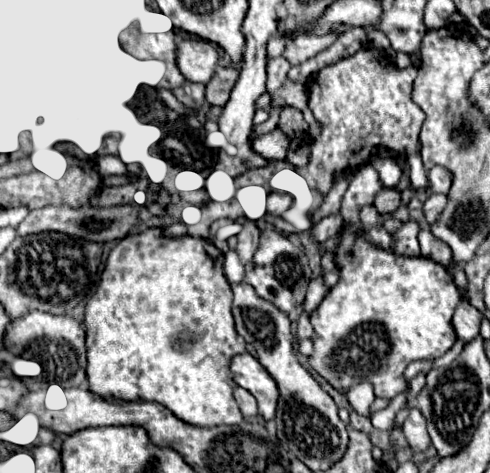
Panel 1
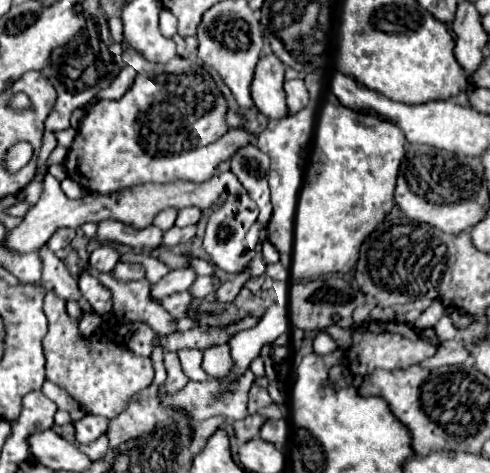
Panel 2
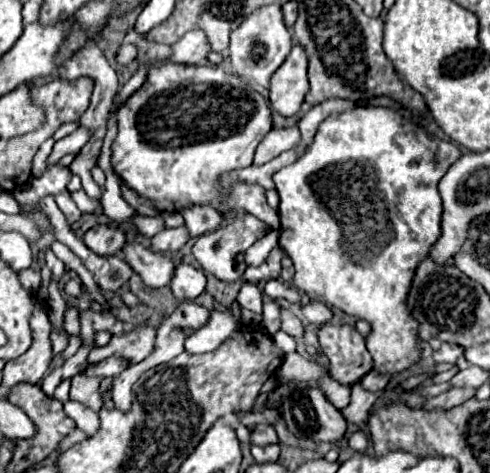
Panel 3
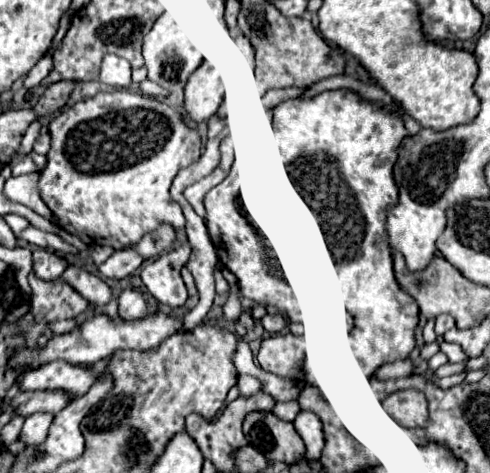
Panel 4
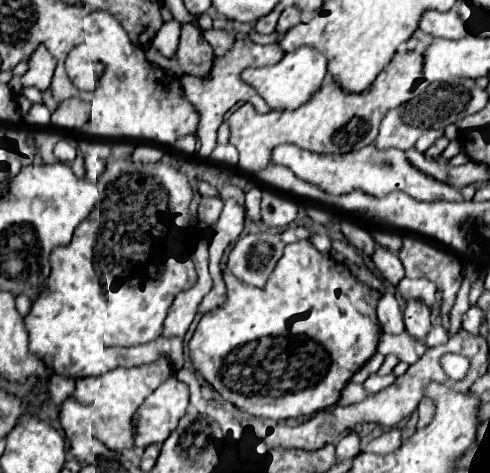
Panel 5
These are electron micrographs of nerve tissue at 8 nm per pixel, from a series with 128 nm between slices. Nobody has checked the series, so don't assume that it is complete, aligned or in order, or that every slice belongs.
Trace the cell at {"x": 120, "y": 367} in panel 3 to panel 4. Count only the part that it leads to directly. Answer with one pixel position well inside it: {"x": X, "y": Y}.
{"x": 35, "y": 428}

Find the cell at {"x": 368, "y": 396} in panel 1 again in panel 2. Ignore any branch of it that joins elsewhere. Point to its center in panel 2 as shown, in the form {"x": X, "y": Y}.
{"x": 140, "y": 15}

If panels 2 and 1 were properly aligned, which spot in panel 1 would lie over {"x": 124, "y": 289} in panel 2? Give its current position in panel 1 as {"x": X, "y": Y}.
{"x": 361, "y": 182}

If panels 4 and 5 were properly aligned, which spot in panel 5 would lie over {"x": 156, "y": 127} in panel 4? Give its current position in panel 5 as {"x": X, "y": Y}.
{"x": 231, "y": 370}

